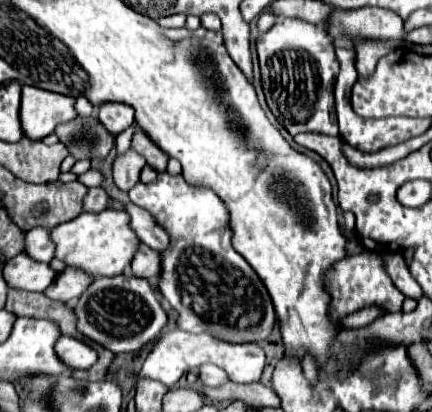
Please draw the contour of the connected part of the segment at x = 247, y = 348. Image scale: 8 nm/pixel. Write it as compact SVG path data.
M175 328L171 332L163 332L153 342L153 348L151 348L139 376L149 376L155 380L161 380L167 386L173 386L183 374L187 374L189 370L199 368L201 364L207 364L207 362L223 368L227 372L229 380L233 380L237 384L249 384L249 382L257 382L261 378L263 366L265 366L265 352L261 350L261 346L257 342L233 344L233 342L213 338L205 332L203 334L189 334L189 332L181 332Z

